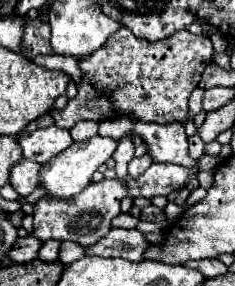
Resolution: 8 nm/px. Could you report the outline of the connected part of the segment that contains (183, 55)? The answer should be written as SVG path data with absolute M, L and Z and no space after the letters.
M122 26L96 52L78 58L78 66L82 70L78 94L66 104L66 108L52 108L50 116L54 118L56 126L66 130L82 120L102 122L119 115L134 116L140 122L186 124L190 118L188 98L198 86L204 68L212 62L212 52L212 42L206 34L180 30L166 40L148 42L136 38L128 28Z

